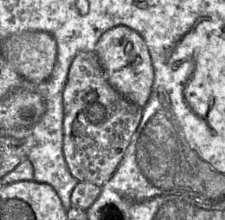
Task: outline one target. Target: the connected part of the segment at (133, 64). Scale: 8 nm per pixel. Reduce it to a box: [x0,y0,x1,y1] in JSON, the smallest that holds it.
[94,25,154,107]

